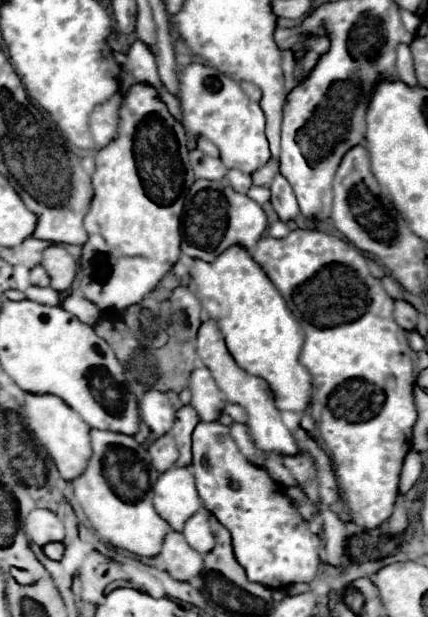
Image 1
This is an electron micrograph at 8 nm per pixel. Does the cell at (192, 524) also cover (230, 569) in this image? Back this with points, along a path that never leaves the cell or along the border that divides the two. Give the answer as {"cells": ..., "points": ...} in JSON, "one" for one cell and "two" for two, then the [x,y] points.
{"cells":"two","points":[[206,553],[212,551],[212,549],[214,549],[215,547],[215,537],[213,536],[209,524],[208,515]]}

